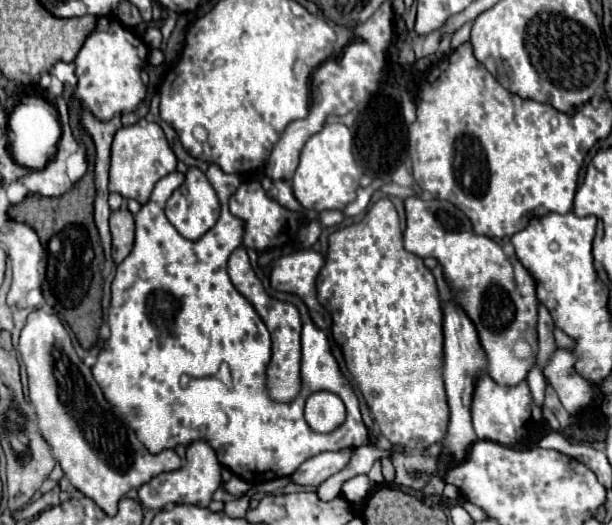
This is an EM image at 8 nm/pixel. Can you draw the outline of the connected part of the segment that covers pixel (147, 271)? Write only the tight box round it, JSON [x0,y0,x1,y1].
[92,165,368,485]

